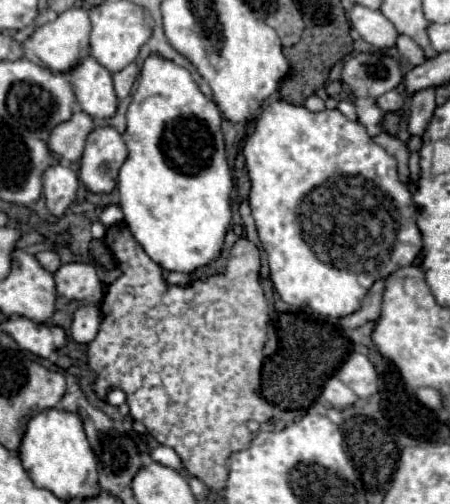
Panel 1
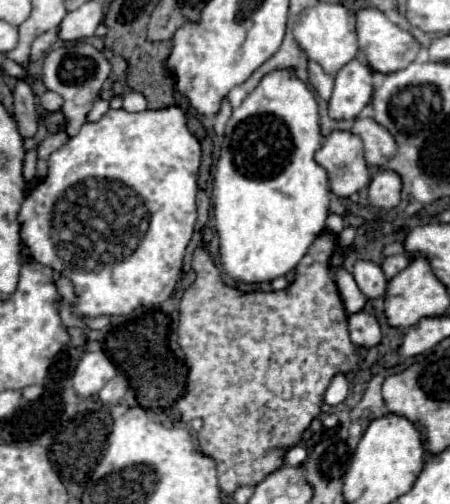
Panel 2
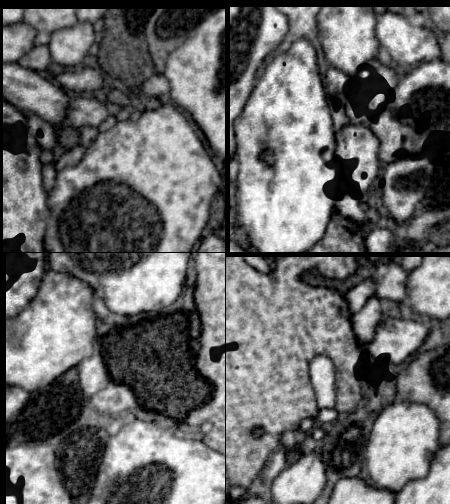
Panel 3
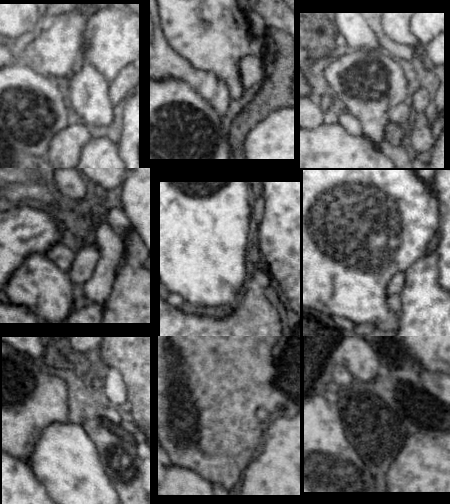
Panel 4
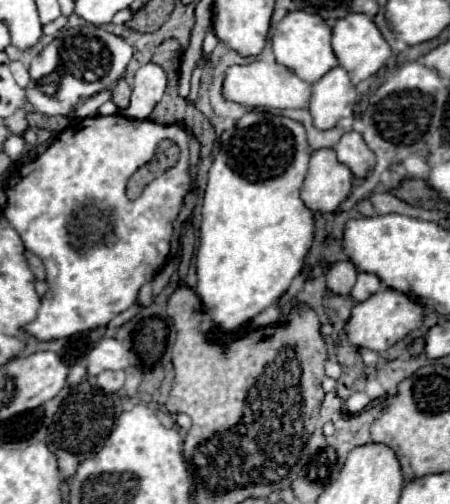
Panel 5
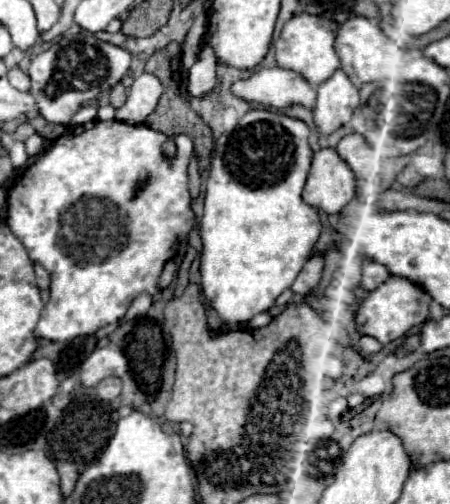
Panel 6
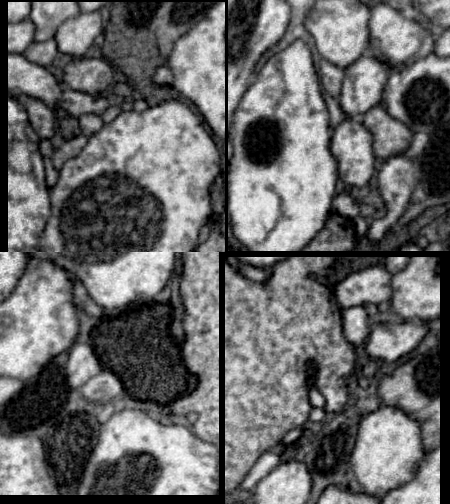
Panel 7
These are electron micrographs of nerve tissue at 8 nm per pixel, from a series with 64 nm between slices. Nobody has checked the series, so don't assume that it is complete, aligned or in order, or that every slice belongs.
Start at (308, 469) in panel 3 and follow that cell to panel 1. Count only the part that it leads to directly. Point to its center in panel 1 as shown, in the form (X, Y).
(157, 488)

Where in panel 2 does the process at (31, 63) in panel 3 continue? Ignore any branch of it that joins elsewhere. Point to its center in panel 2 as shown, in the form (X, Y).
(42, 45)

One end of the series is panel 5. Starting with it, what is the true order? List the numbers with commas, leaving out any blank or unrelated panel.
5, 6, 4, 2, 1, 7, 3

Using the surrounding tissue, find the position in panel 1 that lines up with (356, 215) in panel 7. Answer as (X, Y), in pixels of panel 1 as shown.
(96, 217)

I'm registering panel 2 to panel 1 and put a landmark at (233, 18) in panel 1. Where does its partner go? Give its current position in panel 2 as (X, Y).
(216, 18)

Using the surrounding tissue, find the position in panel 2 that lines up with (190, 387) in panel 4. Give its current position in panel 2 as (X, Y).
(267, 396)

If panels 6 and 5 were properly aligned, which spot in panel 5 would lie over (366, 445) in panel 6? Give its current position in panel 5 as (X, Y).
(365, 450)

